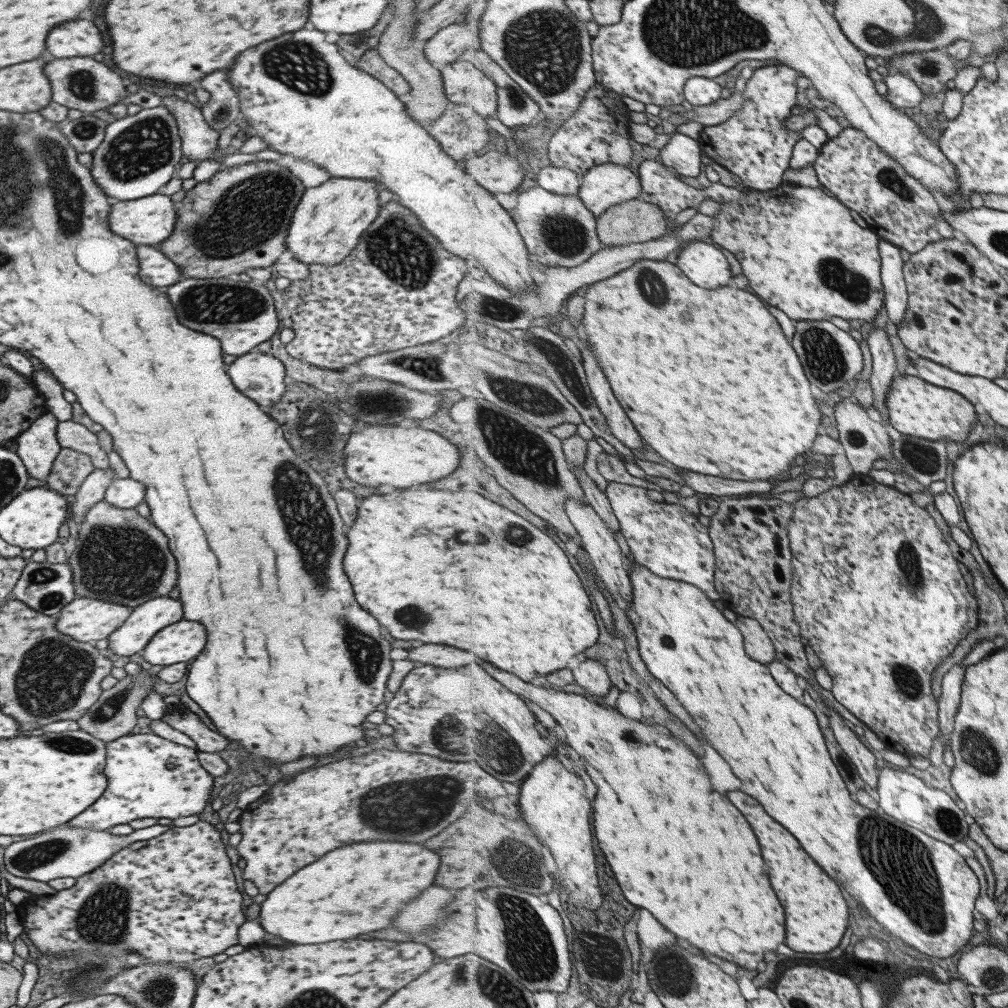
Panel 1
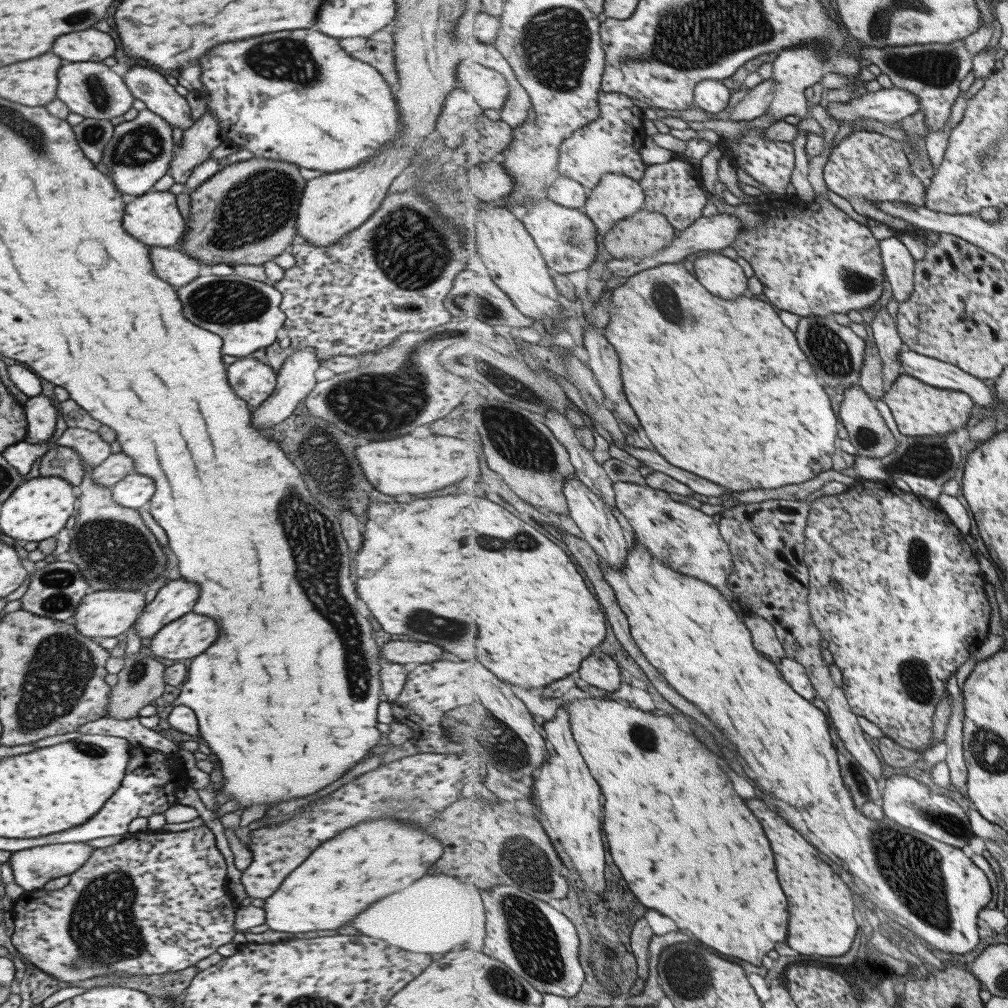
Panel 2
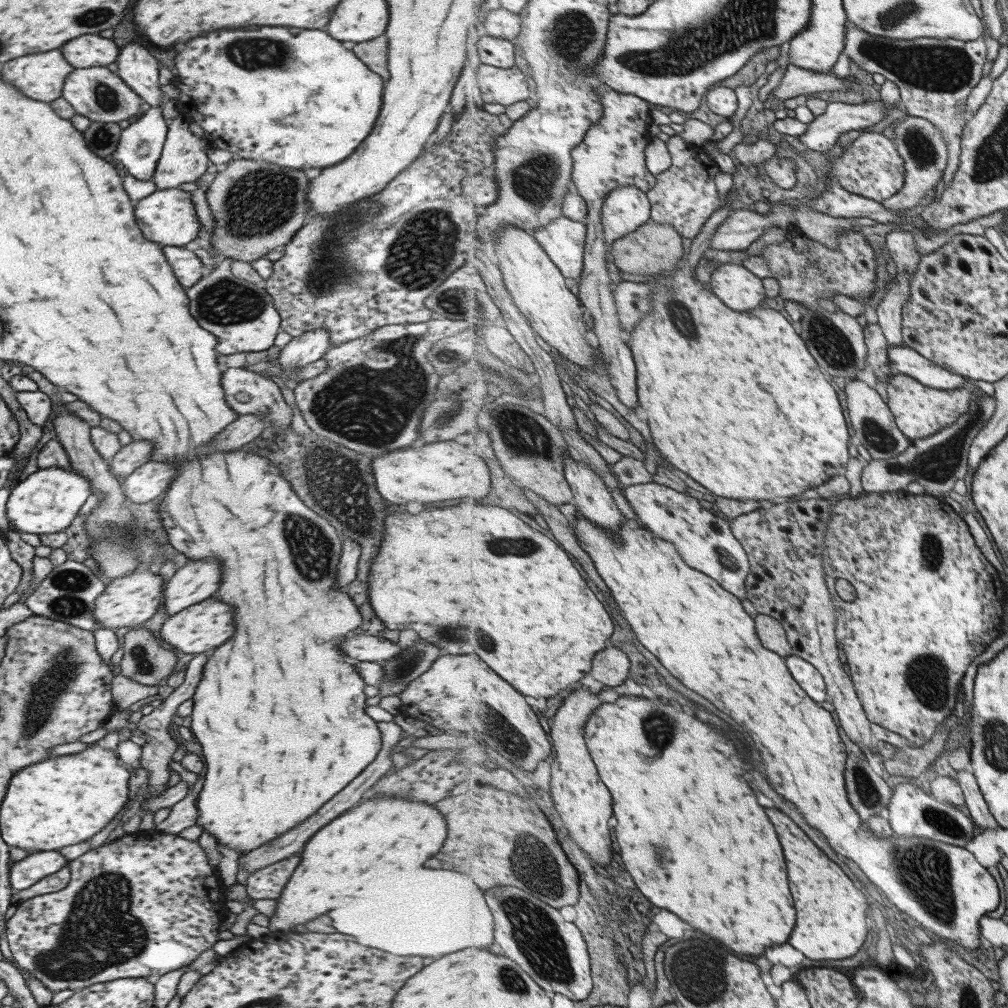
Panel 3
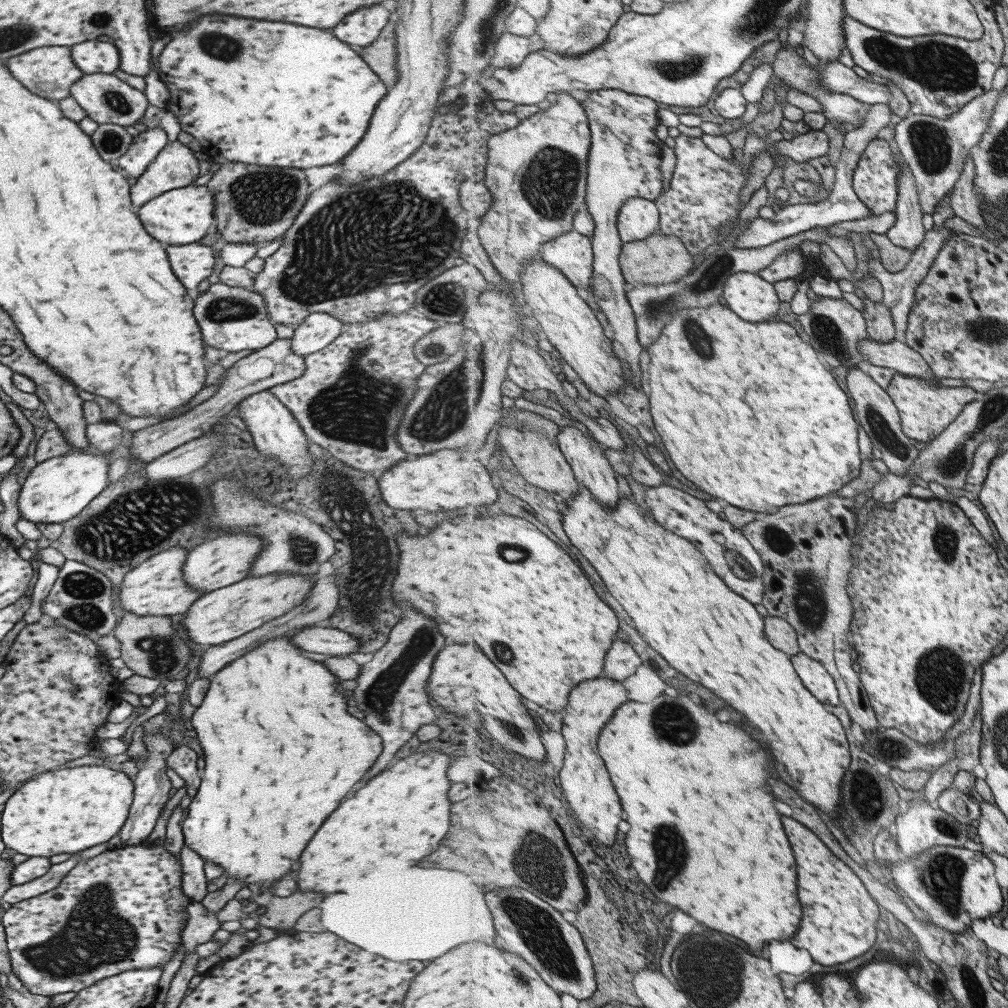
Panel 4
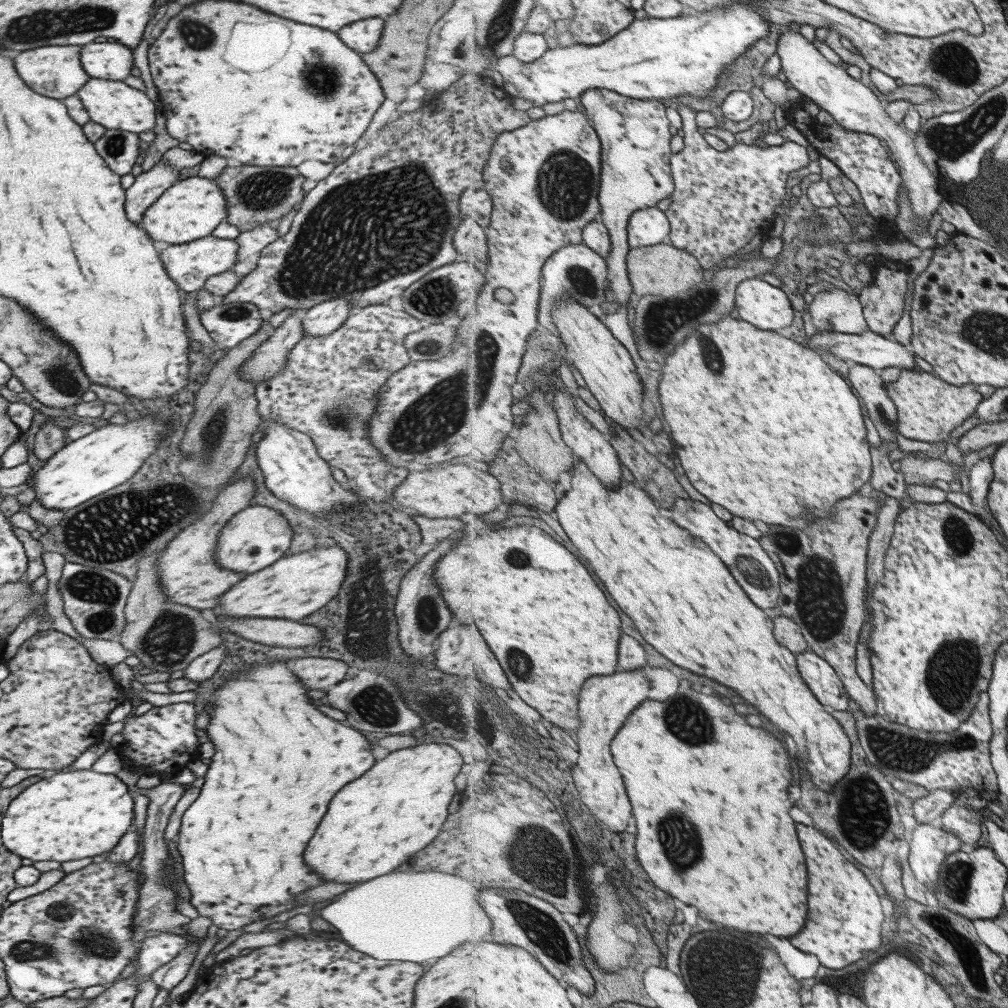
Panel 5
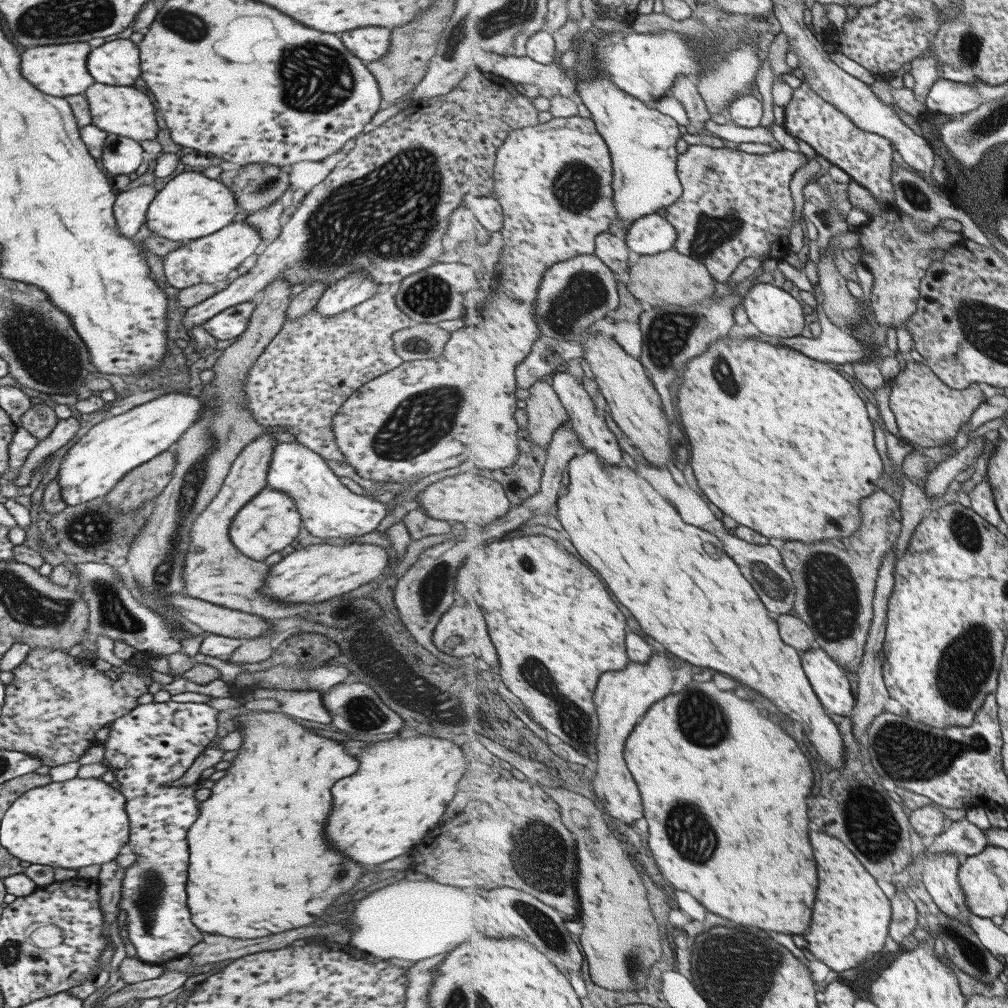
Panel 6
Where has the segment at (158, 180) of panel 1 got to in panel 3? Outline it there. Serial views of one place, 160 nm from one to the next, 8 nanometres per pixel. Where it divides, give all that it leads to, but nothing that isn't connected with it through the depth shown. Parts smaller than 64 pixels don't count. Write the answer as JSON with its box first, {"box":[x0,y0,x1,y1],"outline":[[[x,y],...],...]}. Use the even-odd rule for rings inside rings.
{"box":[111,107,167,180],"outline":[[[149,107],[138,119],[120,130],[120,139],[111,158],[116,160],[116,166],[121,173],[129,174],[137,180],[150,180],[157,159],[162,151],[167,132],[167,121],[161,116],[161,107]]]}

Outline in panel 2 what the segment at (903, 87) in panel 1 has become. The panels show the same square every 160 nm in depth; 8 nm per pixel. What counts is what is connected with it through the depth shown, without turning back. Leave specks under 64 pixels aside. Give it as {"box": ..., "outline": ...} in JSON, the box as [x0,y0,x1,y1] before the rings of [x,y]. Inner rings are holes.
{"box":[827,86,920,125],"outline":[[[895,86],[874,92],[864,91],[847,103],[834,102],[827,107],[829,114],[839,122],[871,118],[888,125],[907,116],[915,117],[920,108],[918,96]]]}

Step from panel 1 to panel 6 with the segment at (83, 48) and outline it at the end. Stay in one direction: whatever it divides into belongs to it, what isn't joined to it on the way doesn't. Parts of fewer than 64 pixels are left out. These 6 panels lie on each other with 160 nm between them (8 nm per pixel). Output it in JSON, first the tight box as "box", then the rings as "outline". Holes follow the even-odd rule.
{"box":[86,39,140,86],"outline":[[[129,39],[104,42],[89,51],[86,69],[99,84],[131,86],[140,76],[138,48]]]}

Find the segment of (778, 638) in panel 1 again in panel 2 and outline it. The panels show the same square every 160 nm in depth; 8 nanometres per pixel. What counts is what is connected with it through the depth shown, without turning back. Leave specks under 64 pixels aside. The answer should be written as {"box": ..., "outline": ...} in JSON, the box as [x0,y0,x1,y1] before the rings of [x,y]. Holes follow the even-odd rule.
{"box":[720,499,883,780],"outline":[[[768,499],[759,503],[739,504],[724,511],[725,514],[721,513],[720,528],[723,530],[726,542],[731,544],[731,550],[735,550],[735,560],[739,558],[739,574],[735,574],[735,586],[739,586],[739,600],[745,602],[745,608],[749,610],[749,614],[751,612],[759,614],[773,623],[779,640],[783,643],[786,656],[806,666],[819,698],[823,699],[829,707],[829,718],[831,718],[833,726],[837,728],[840,739],[851,751],[851,754],[858,758],[858,761],[868,770],[867,772],[879,780],[879,778],[883,778],[883,764],[881,764],[879,756],[875,754],[873,746],[869,744],[869,740],[857,720],[857,714],[851,710],[845,690],[839,688],[831,676],[831,668],[823,658],[823,644],[821,644],[823,636],[813,622],[814,616],[807,604],[807,598],[811,594],[809,592],[811,576],[807,570],[807,520],[809,520],[811,508],[812,502],[795,499]]]}

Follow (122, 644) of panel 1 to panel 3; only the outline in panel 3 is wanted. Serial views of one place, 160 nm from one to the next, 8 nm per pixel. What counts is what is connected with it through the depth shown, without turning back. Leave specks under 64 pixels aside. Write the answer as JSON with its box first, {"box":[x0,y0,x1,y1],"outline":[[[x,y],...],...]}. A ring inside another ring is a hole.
{"box":[164,558,222,617],"outline":[[[215,558],[187,559],[164,584],[165,614],[170,617],[217,592],[222,577],[219,564]]]}

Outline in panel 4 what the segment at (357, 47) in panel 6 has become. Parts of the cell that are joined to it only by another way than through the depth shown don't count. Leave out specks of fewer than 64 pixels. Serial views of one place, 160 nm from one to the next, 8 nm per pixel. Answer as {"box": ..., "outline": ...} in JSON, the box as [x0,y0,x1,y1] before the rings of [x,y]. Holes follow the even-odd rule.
{"box":[331,4,389,46],"outline":[[[380,4],[365,6],[363,10],[351,12],[351,16],[347,14],[331,34],[348,45],[369,46],[389,22],[388,16],[389,12]]]}

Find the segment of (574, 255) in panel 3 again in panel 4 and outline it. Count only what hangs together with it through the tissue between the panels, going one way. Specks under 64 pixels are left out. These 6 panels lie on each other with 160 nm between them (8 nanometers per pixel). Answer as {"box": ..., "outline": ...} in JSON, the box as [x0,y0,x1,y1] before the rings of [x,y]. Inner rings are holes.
{"box":[541,231,595,292],"outline":[[[571,231],[542,245],[541,259],[559,269],[576,287],[586,292],[593,288],[595,252],[591,238]]]}

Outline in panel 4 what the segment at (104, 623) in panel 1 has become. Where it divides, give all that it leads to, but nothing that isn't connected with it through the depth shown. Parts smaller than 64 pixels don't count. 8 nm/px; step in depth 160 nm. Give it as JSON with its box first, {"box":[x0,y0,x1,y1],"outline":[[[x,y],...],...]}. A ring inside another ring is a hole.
{"box":[115,547,200,616],"outline":[[[171,547],[128,570],[115,588],[118,614],[129,611],[136,615],[163,616],[187,612],[193,601],[200,597],[200,592],[194,591],[183,578],[182,568],[188,551],[183,547]]]}

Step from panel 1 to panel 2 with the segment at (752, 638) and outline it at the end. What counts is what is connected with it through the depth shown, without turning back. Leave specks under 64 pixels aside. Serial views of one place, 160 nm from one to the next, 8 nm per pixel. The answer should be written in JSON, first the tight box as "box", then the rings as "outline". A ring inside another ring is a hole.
{"box":[745,616,786,663],"outline":[[[749,616],[745,622],[754,636],[755,646],[759,646],[765,656],[773,658],[777,663],[786,657],[783,643],[779,640],[772,622],[761,616]]]}

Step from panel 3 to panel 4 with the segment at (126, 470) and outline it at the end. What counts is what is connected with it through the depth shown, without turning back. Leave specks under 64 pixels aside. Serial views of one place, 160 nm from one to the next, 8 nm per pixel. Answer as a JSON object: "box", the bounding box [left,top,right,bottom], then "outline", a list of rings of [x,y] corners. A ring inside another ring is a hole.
{"box":[129,338,305,464],"outline":[[[276,338],[272,340],[267,346],[240,358],[238,362],[227,368],[224,373],[225,378],[218,386],[218,391],[215,391],[208,399],[191,407],[182,415],[131,433],[129,453],[133,454],[132,462],[139,461],[146,464],[177,446],[209,432],[218,427],[221,421],[224,421],[225,415],[250,394],[276,387],[277,384],[283,384],[289,380],[295,380],[303,374],[303,370],[305,370],[303,357],[291,352],[289,339]]]}

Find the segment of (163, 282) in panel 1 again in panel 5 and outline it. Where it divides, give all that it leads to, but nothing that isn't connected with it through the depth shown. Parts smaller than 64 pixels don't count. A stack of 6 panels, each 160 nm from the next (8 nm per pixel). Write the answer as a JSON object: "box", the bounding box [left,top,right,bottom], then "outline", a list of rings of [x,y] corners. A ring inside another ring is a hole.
{"box":[159,235,237,294],"outline":[[[208,235],[198,240],[185,244],[170,245],[159,252],[163,269],[167,277],[171,279],[179,292],[183,294],[195,293],[202,288],[205,279],[233,269],[237,264],[237,242],[235,240],[219,240]]]}

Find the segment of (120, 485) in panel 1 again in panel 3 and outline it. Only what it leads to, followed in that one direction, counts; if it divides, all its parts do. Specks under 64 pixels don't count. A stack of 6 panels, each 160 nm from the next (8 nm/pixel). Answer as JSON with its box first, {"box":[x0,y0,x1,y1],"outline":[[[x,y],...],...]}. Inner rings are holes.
{"box":[123,461,177,504],"outline":[[[147,461],[123,479],[123,498],[143,504],[165,491],[177,473],[173,463]]]}

